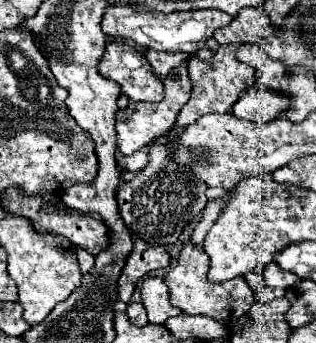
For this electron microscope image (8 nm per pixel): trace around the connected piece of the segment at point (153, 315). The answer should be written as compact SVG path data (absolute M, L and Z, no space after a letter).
M145 277L141 285L141 299L147 309L149 323L165 323L169 317L181 313L169 303L169 287L163 277Z

